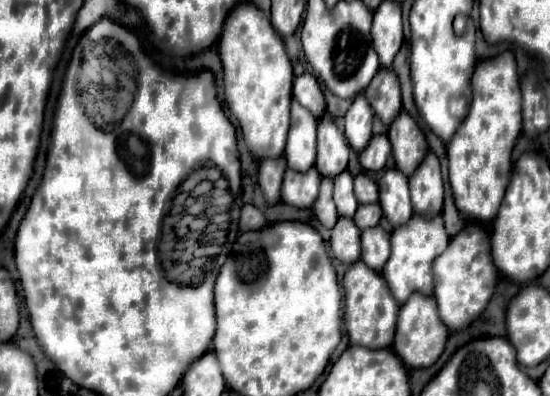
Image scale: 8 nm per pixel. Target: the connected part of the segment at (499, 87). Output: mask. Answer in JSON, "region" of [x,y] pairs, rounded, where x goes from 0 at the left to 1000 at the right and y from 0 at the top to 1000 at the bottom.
{"region":[[[933,131],[875,152],[856,192],[860,253],[853,288],[813,364],[816,460],[827,520],[842,545],[871,561],[893,561],[907,530],[925,465],[929,379],[947,333],[947,227]]]}

